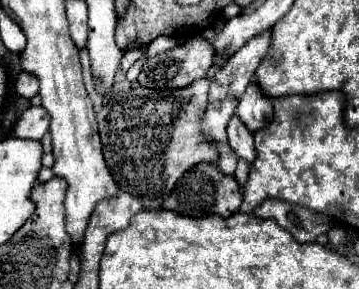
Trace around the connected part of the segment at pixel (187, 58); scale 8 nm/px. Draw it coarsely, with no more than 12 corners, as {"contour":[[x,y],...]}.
{"contour":[[201,36],[145,60],[145,88],[187,88],[213,66]]}

